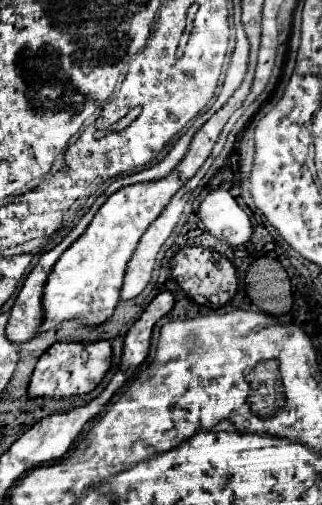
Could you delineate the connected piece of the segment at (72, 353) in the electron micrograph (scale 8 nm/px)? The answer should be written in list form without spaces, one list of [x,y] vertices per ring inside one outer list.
[[[102,340],[102,342],[56,342],[56,346],[50,346],[50,350],[46,350],[46,354],[42,354],[42,358],[38,360],[32,380],[30,380],[30,388],[28,388],[28,396],[50,396],[50,398],[70,398],[74,394],[86,394],[92,392],[100,380],[104,378],[104,374],[108,372],[112,364],[112,346],[110,342]]]

